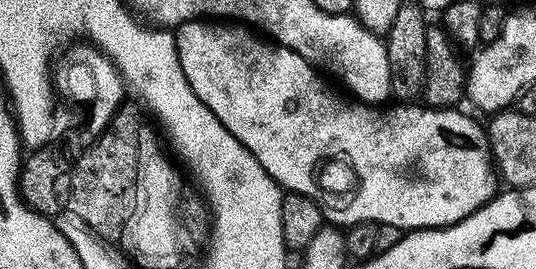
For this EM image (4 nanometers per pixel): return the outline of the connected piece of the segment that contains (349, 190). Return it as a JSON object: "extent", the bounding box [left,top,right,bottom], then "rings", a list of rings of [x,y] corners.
{"extent":[175,18,498,230],"rings":[[[212,18],[203,20],[187,20],[185,24],[179,25],[175,29],[176,49],[178,50],[178,62],[182,62],[182,74],[186,74],[186,82],[190,82],[190,90],[202,98],[202,102],[258,158],[262,170],[274,178],[281,189],[297,192],[306,198],[310,198],[320,207],[325,221],[331,224],[344,224],[351,226],[354,224],[374,224],[385,226],[389,224],[392,228],[404,228],[400,230],[419,230],[421,228],[449,228],[459,220],[465,220],[470,214],[474,214],[484,204],[489,204],[492,197],[497,195],[498,173],[492,158],[492,150],[488,146],[488,137],[482,124],[476,120],[471,120],[464,112],[459,112],[459,107],[451,108],[430,108],[421,106],[416,102],[396,102],[393,108],[389,106],[373,106],[365,104],[355,98],[343,100],[326,81],[325,77],[309,62],[302,58],[294,50],[286,46],[277,44],[263,35],[257,34],[251,27],[240,22],[217,22]]]}

